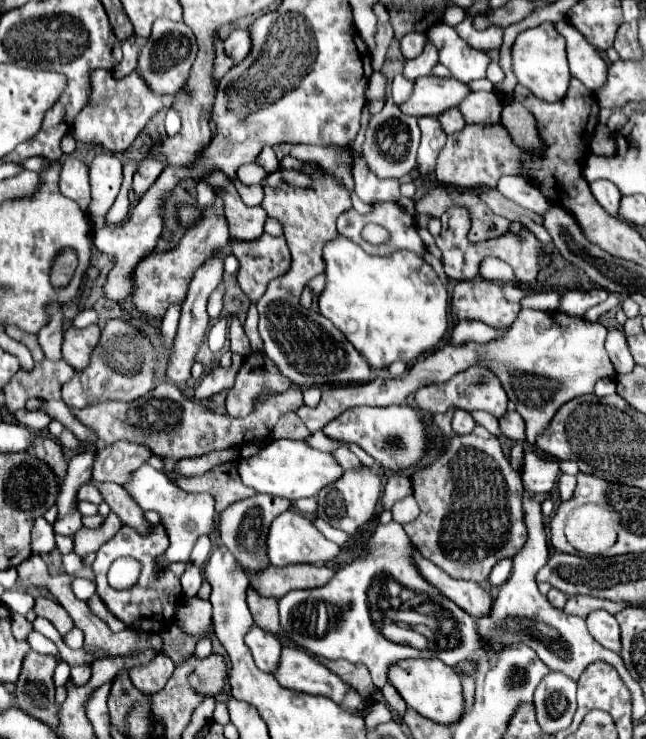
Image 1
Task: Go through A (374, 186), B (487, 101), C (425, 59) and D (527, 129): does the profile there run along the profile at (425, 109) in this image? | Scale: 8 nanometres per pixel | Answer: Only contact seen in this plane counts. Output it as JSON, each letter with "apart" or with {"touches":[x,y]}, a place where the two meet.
{"A":"apart","B":{"touches":[463,99]},"C":{"touches":[422,76]},"D":"apart"}

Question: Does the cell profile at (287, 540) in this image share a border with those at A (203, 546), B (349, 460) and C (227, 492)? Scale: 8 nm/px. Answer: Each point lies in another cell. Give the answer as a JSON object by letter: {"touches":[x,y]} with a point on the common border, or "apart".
{"A":"apart","B":"apart","C":"apart"}

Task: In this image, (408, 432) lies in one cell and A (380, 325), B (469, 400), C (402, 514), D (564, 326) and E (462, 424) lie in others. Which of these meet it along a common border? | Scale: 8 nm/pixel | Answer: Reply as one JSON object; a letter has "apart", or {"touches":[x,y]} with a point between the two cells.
{"A":"apart","B":{"touches":[416,408]},"C":"apart","D":{"touches":[363,405]},"E":"apart"}

